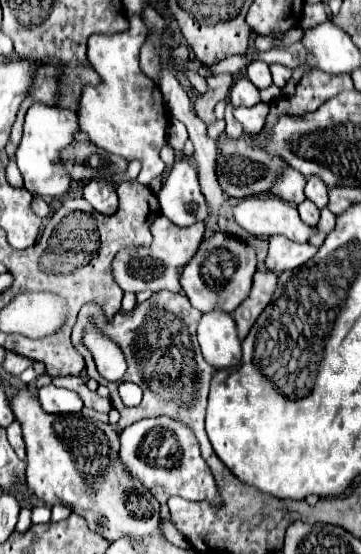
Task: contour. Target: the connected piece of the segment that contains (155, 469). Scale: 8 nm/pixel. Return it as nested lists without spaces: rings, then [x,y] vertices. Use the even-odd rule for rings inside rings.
[[[167,416],[145,418],[127,426],[121,434],[121,464],[133,478],[137,478],[161,504],[171,496],[181,496],[193,502],[219,502],[217,484],[205,460],[201,460],[195,434],[181,422]]]

